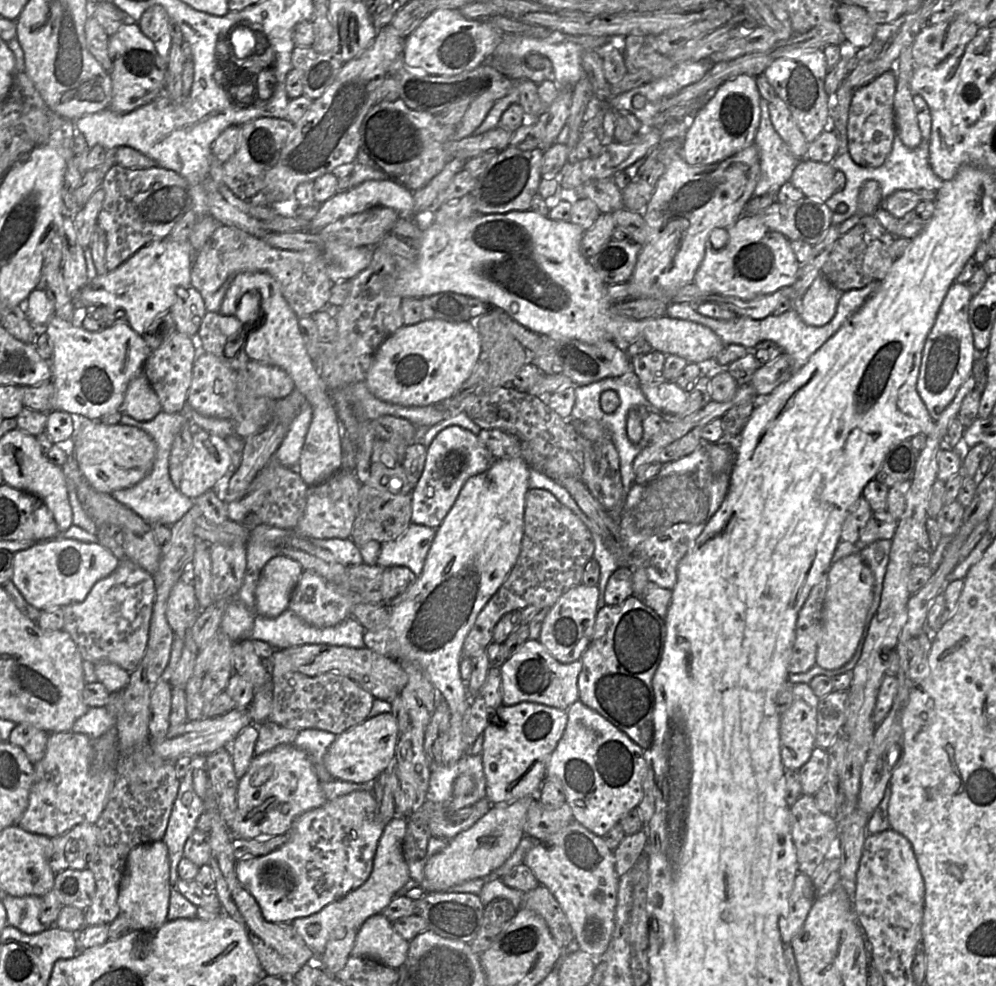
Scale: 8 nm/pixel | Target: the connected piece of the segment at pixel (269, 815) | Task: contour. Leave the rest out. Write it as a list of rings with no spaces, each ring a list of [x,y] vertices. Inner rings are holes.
[[[281,744],[261,755],[254,756],[247,772],[238,782],[237,811],[232,824],[229,826],[231,834],[234,838],[242,839],[285,834],[298,816],[318,808],[328,801],[320,784],[308,754],[294,744]]]

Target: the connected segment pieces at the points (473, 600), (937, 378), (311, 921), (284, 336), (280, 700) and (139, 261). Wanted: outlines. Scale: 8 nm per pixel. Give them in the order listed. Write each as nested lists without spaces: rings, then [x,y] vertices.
[[[521,457],[496,459],[488,470],[470,477],[437,528],[421,575],[391,604],[387,626],[376,632],[366,631],[364,634],[366,648],[396,661],[407,660],[416,663],[448,704],[450,728],[441,752],[443,765],[451,766],[467,753],[463,742],[462,722],[471,705],[471,697],[460,675],[462,647],[478,614],[505,581],[519,557],[524,533],[525,496],[529,489],[529,475],[530,466]]]
[[[954,282],[948,289],[932,327],[925,339],[917,381],[917,392],[924,402],[930,416],[936,421],[954,399],[960,386],[972,375],[976,358],[980,354],[974,346],[973,333],[969,324],[968,310],[973,295],[966,284]]]
[[[395,816],[385,826],[377,845],[372,871],[361,886],[326,905],[317,913],[291,921],[295,931],[315,954],[321,955],[336,927],[345,926],[346,928],[359,929],[367,918],[381,913],[393,899],[396,892],[410,879],[408,864],[402,851],[406,828],[407,817]]]
[[[265,272],[238,273],[223,298],[219,313],[235,315],[241,322],[246,322],[248,313],[249,316],[254,316],[249,311],[253,299],[259,299],[262,314],[251,325],[243,323],[247,331],[245,352],[250,360],[282,368],[311,406],[313,417],[298,463],[298,472],[308,487],[318,485],[342,469],[341,424],[332,394],[307,353],[299,329],[298,315],[290,307],[280,285],[271,275]]]
[[[271,670],[272,708],[268,721],[288,729],[319,729],[339,735],[367,719],[374,696],[352,679],[336,672],[309,677],[299,672]]]
[[[166,237],[153,241],[116,269],[88,280],[76,296],[76,305],[120,307],[126,313],[127,323],[142,335],[157,316],[169,311],[177,299],[177,289],[191,286],[195,257],[189,240],[174,241]]]

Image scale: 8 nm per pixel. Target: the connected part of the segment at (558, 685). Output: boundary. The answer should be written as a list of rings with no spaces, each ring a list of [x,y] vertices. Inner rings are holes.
[[[528,639],[500,667],[503,704],[534,702],[567,710],[571,704],[579,700],[578,676],[581,669],[580,659],[568,664],[560,663],[539,640]]]

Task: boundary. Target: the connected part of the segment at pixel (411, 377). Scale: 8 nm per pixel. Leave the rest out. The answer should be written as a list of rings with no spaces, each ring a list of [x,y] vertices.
[[[422,320],[403,326],[377,349],[366,375],[368,390],[378,399],[401,406],[441,404],[470,377],[481,353],[475,321]]]

